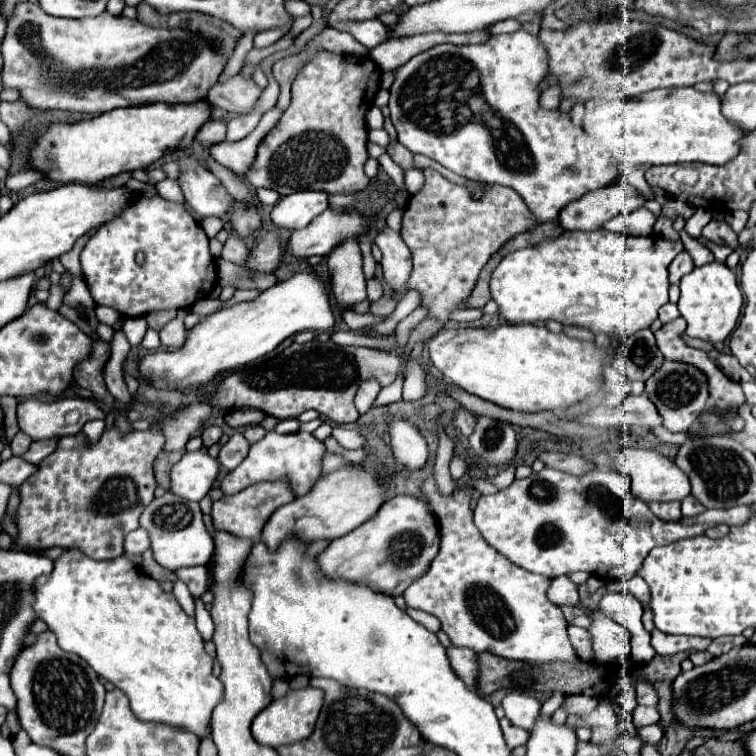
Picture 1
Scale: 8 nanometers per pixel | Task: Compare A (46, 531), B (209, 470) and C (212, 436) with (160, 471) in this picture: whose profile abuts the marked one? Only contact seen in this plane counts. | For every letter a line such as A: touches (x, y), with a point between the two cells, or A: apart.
A: touches (153, 471)
B: touches (170, 472)
C: apart

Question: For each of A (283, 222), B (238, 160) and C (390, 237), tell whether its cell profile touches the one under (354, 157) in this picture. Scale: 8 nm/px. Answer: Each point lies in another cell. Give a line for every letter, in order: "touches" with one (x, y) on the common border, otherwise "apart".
A: touches (304, 190)
B: touches (259, 144)
C: apart

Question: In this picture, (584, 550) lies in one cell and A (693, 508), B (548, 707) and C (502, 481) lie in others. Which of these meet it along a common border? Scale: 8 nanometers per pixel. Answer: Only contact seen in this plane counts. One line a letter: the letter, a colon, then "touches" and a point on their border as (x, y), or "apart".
A: touches (694, 515)
B: apart
C: touches (507, 486)

